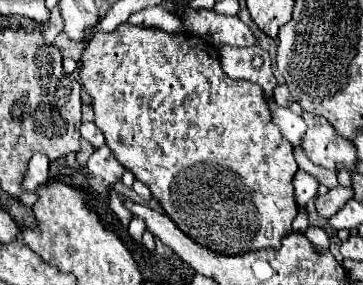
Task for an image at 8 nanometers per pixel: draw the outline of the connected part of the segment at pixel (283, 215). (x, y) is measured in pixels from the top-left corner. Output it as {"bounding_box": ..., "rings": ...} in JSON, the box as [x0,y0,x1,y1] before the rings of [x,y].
{"bounding_box":[81,22,297,254],"rings":[[[129,22],[121,24],[115,32],[97,32],[85,52],[83,52],[83,66],[81,66],[81,82],[87,88],[89,96],[93,98],[93,112],[95,112],[95,124],[105,134],[105,142],[115,154],[115,158],[135,174],[137,180],[141,180],[153,194],[153,198],[161,204],[163,212],[177,224],[181,232],[185,232],[191,240],[197,244],[215,250],[217,254],[245,254],[251,250],[263,250],[263,248],[277,248],[281,246],[281,240],[293,232],[291,222],[297,216],[297,202],[293,192],[293,176],[297,172],[297,162],[293,158],[293,148],[289,140],[281,134],[281,130],[271,122],[271,114],[267,110],[263,90],[255,86],[253,82],[235,82],[227,78],[221,70],[219,52],[213,44],[205,42],[203,38],[187,32],[169,34],[159,28],[143,28],[143,26],[131,26]]]}

